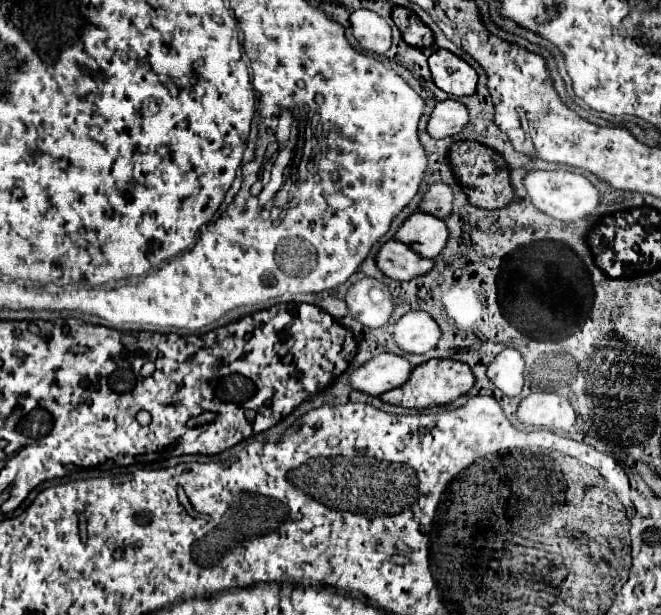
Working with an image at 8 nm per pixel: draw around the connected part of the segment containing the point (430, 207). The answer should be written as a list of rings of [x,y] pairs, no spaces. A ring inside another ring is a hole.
[[[433,184],[417,204],[421,212],[433,214],[437,218],[445,218],[451,212],[451,202],[453,202],[453,192],[447,184]]]

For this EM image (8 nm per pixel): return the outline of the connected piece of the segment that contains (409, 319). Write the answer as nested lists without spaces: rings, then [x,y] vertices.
[[[407,312],[393,326],[393,340],[401,348],[401,352],[423,354],[439,342],[439,326],[425,312]]]

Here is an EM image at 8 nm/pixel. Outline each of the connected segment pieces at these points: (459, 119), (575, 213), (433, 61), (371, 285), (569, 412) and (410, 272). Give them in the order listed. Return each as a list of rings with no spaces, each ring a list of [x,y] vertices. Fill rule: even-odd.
[[[447,98],[435,104],[427,122],[427,132],[431,138],[447,138],[457,134],[467,124],[469,124],[467,108],[459,100]]]
[[[531,170],[525,178],[523,178],[523,186],[527,190],[527,196],[531,198],[533,206],[541,212],[545,212],[551,218],[563,220],[563,222],[575,222],[585,218],[587,214],[591,214],[593,210],[597,210],[599,206],[599,192],[591,186],[591,182],[581,176],[581,174],[573,174],[567,170]]]
[[[439,50],[429,56],[431,78],[437,88],[451,96],[471,96],[477,86],[475,70],[465,62],[459,60],[455,54]]]
[[[363,278],[355,282],[349,288],[345,302],[349,314],[369,330],[385,326],[393,308],[389,288],[375,278]]]
[[[533,392],[521,400],[517,408],[517,418],[527,426],[571,430],[577,416],[567,398],[549,392]]]
[[[389,240],[375,256],[377,268],[391,280],[413,280],[433,268],[433,260],[421,258],[409,246]]]

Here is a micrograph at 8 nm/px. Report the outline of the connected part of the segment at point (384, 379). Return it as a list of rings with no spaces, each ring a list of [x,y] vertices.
[[[379,354],[351,372],[349,386],[369,396],[381,396],[403,384],[411,374],[411,368],[411,362],[399,354]]]

